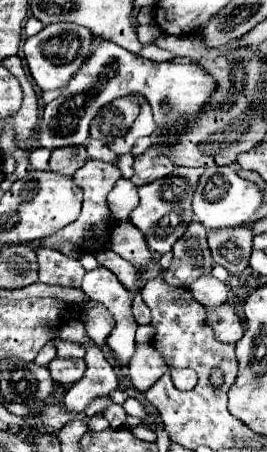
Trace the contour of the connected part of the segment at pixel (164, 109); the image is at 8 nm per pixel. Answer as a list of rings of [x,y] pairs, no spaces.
[[[101,41],[95,49],[95,53],[85,61],[85,65],[81,65],[81,69],[71,77],[71,81],[61,89],[61,95],[57,99],[53,99],[49,105],[45,105],[43,109],[43,121],[39,127],[39,145],[47,147],[47,149],[57,149],[57,147],[69,147],[69,145],[83,145],[89,139],[89,125],[93,121],[93,117],[99,113],[99,109],[123,95],[143,95],[151,109],[153,109],[153,117],[159,129],[167,129],[167,127],[175,127],[177,133],[181,133],[185,129],[185,121],[189,117],[195,117],[201,109],[201,105],[209,99],[209,95],[215,89],[215,81],[197,65],[175,65],[175,63],[155,63],[149,61],[145,57],[139,57],[135,53],[129,53],[127,49],[119,47],[113,41]]]

